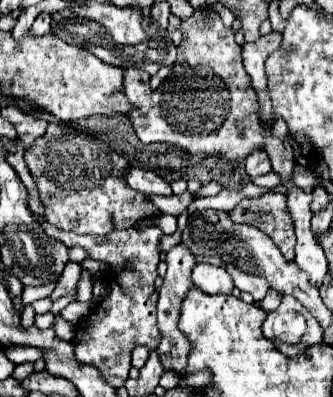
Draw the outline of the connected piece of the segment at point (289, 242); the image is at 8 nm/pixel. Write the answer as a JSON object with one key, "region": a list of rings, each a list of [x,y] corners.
{"region":[[[267,192],[261,198],[245,198],[229,214],[233,222],[245,222],[261,228],[261,232],[275,242],[285,260],[291,262],[295,258],[293,220],[283,194]]]}

